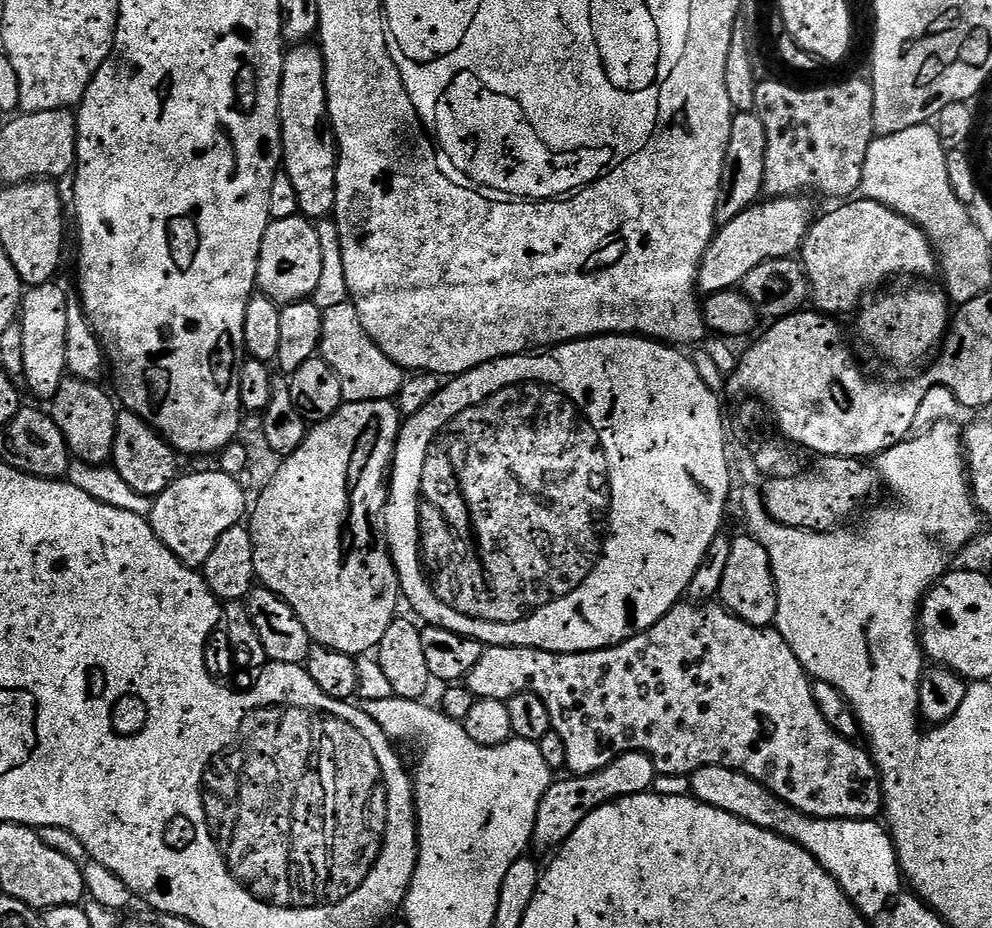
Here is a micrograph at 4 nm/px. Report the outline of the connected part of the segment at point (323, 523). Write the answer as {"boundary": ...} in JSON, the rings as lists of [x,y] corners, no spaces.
{"boundary":[[[367,400],[350,404],[347,402],[339,405],[341,408],[329,420],[321,424],[312,424],[307,429],[307,436],[300,446],[289,456],[280,461],[280,468],[274,474],[270,486],[262,490],[254,500],[254,507],[250,512],[252,524],[250,531],[253,542],[253,570],[255,579],[264,583],[276,596],[281,596],[287,607],[294,610],[294,614],[302,622],[308,632],[308,640],[315,642],[319,647],[338,650],[342,654],[353,658],[360,658],[363,652],[379,649],[386,630],[397,619],[396,607],[402,604],[400,579],[392,561],[392,554],[388,550],[388,541],[384,535],[384,508],[388,505],[388,483],[392,456],[396,452],[396,440],[400,437],[402,417],[392,400]]]}

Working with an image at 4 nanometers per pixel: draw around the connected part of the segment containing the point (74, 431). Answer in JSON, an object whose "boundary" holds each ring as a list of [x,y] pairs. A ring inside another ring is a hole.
{"boundary":[[[66,378],[50,401],[50,415],[58,430],[62,430],[69,453],[75,459],[87,464],[107,465],[112,459],[118,408],[113,397],[108,397],[100,386],[96,382]]]}

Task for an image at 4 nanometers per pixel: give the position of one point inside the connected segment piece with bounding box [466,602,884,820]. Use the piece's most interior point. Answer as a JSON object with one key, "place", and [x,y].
{"place":[700,688]}

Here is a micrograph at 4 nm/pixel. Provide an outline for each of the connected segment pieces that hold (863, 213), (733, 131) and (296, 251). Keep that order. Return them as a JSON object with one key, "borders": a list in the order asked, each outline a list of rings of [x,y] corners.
{"borders":[[[[852,198],[841,204],[844,205],[826,213],[821,220],[820,217],[813,219],[798,253],[799,263],[807,277],[811,303],[816,303],[813,305],[819,311],[825,314],[855,313],[865,297],[883,289],[887,280],[895,276],[920,276],[934,268],[934,249],[928,237],[904,216],[878,202],[863,198]]],[[[755,111],[736,112],[730,122],[730,138],[726,142],[726,154],[722,166],[720,189],[716,198],[715,223],[730,222],[751,208],[761,199],[764,184],[764,158],[766,154],[766,134],[762,122]]],[[[299,214],[281,220],[272,220],[260,247],[260,261],[256,275],[259,291],[281,306],[295,304],[297,300],[311,297],[313,290],[318,286],[318,278],[322,278],[322,246],[318,246],[316,224]]]]}

